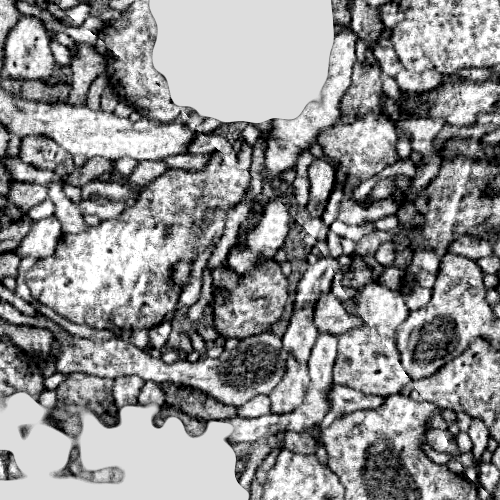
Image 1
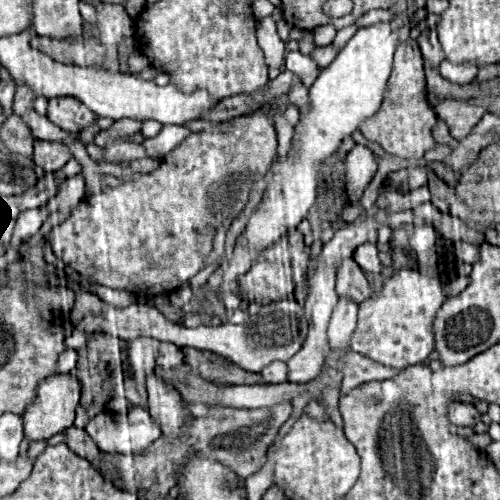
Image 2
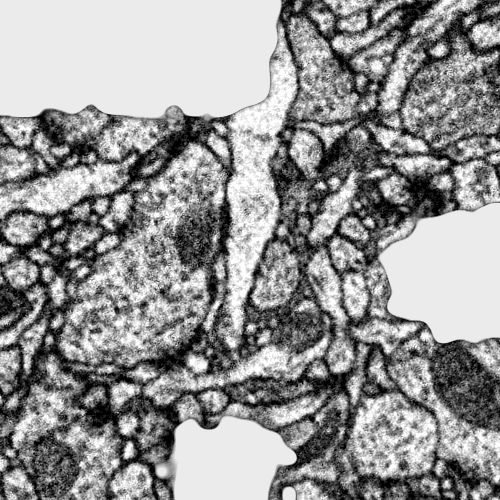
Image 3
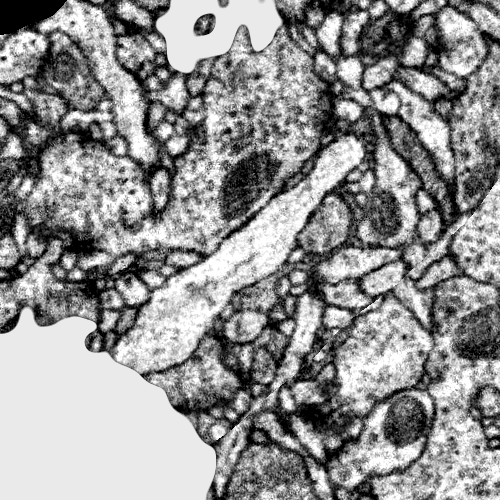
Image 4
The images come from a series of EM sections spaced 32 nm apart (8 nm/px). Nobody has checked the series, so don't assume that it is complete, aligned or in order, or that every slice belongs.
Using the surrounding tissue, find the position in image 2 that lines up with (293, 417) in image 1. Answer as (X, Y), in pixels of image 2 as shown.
(311, 385)

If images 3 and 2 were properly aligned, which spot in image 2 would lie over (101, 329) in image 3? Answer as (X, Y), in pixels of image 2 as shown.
(98, 239)

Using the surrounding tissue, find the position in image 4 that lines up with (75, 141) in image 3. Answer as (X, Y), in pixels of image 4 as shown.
(98, 147)

